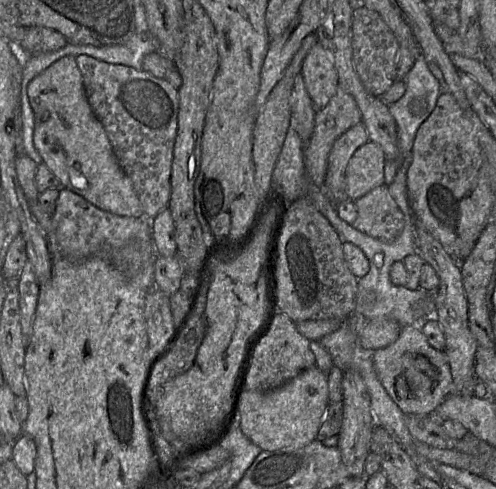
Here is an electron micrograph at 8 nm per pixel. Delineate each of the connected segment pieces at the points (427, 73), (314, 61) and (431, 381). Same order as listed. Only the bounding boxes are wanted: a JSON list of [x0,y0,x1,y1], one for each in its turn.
[[385,54,443,184],[302,42,340,113],[373,325,453,415]]

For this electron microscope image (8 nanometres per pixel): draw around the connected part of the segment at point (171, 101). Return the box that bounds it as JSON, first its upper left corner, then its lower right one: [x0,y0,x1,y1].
[76,55,179,227]

